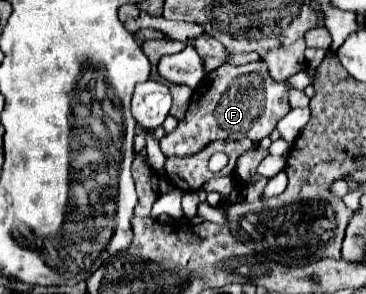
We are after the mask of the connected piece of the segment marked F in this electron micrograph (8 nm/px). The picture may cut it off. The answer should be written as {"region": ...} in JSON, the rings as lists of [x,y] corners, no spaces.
{"region":[[[263,61],[247,65],[229,65],[229,63],[221,65],[219,69],[211,71],[193,91],[185,119],[175,127],[173,133],[165,135],[159,141],[161,151],[167,157],[171,155],[183,157],[199,153],[213,139],[239,141],[243,137],[249,137],[253,143],[257,143],[259,139],[269,137],[277,121],[291,111],[287,105],[287,91],[291,83],[311,83],[309,73],[299,73],[283,83],[277,83],[269,75],[267,65]]]}

